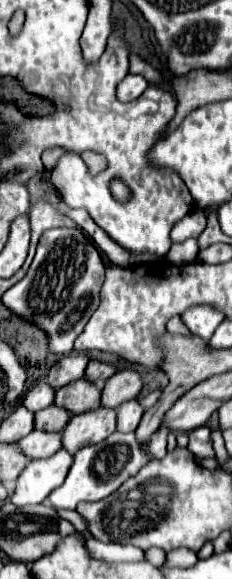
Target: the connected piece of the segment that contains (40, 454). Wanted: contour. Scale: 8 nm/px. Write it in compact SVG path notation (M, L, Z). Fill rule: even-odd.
M32 430L18 444L22 444L22 448L26 448L26 456L30 456L32 460L48 458L62 448L62 432Z

